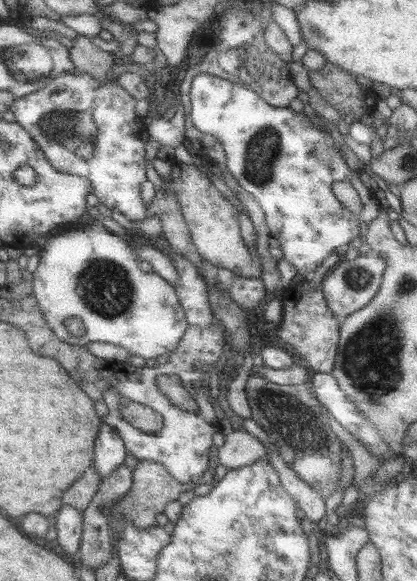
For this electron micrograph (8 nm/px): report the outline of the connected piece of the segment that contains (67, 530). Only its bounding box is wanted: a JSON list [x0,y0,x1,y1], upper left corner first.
[56,504,84,554]

